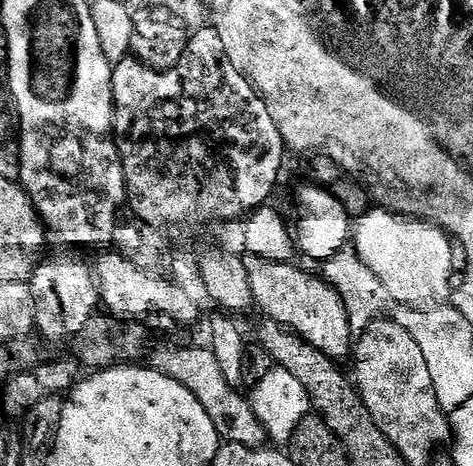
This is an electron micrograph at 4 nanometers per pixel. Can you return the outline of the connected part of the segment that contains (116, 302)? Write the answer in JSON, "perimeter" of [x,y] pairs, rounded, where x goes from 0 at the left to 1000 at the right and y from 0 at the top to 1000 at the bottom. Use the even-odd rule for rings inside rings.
{"perimeter":[[[222,541],[214,556],[207,558],[205,571],[201,569],[201,594],[205,599],[205,620],[209,624],[211,646],[218,650],[220,663],[228,667],[228,672],[245,674],[254,680],[268,682],[275,687],[296,685],[300,678],[315,678],[307,674],[342,674],[349,682],[359,682],[366,691],[376,691],[383,700],[400,700],[408,689],[414,687],[416,680],[425,674],[425,657],[421,650],[408,642],[408,631],[400,622],[389,622],[383,614],[372,614],[372,603],[359,601],[355,597],[338,597],[336,592],[319,592],[319,584],[302,584],[288,567],[277,567],[277,558],[268,558],[258,549],[258,545],[249,545],[245,541]]]}

